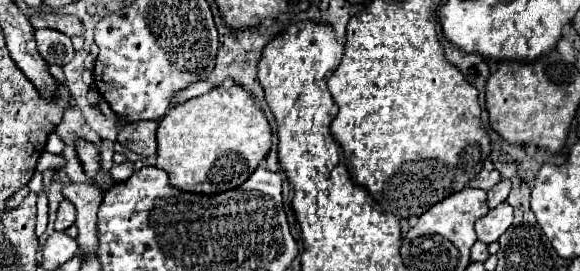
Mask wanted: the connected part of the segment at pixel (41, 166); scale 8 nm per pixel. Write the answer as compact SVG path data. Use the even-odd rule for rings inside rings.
M43 152L43 154L41 154L39 164L37 164L37 170L39 170L39 172L45 172L45 170L59 170L59 168L63 168L63 156L51 154L51 152Z

